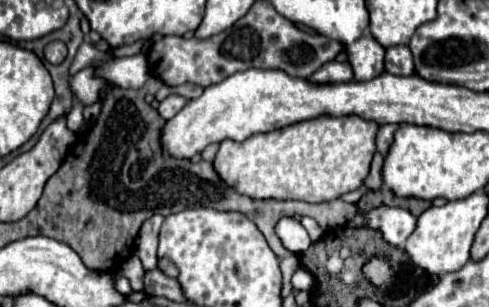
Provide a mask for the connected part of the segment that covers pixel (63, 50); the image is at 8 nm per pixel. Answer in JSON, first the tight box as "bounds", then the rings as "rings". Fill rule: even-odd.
{"bounds":[45,42,67,64],"rings":[[[49,42],[45,46],[45,60],[51,64],[61,64],[67,56],[67,46],[63,42]]]}

